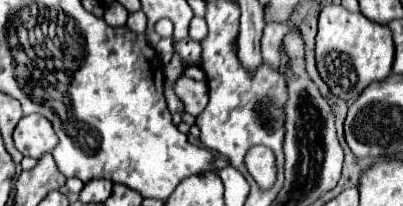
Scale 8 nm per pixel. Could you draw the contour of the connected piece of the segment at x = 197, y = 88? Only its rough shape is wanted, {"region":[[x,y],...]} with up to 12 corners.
{"region":[[183,75],[175,92],[185,110],[193,116],[207,106],[205,81]]}

